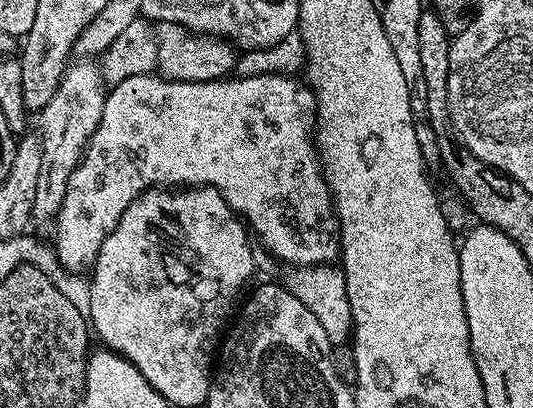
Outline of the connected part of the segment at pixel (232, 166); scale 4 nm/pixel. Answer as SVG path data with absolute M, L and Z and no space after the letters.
M275 72L257 74L256 76L232 75L221 80L198 80L197 82L181 82L166 80L158 74L148 74L137 78L125 78L125 82L114 85L107 92L107 101L101 110L101 122L97 122L97 130L93 130L93 138L87 143L77 170L73 170L73 178L69 180L69 190L65 192L65 202L55 215L55 240L53 252L63 264L72 264L72 269L90 269L101 250L101 242L105 242L108 234L121 222L121 214L129 210L129 206L142 192L154 189L156 186L202 186L216 188L225 198L225 202L242 218L254 239L263 243L267 252L272 252L279 260L284 260L287 266L327 266L340 259L339 251L339 220L335 216L335 202L331 187L324 176L323 165L319 162L319 154L313 139L312 129L307 128L307 120L299 109L299 88L290 76L278 76Z

